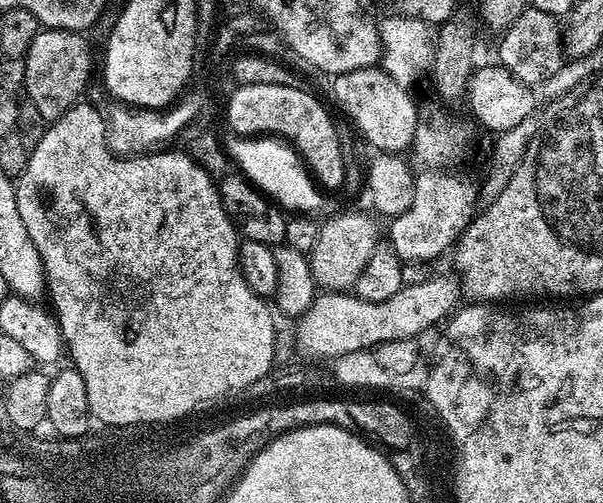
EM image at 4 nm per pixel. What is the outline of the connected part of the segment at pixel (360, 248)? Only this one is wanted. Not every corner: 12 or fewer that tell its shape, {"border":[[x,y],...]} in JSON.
{"border":[[372,213],[320,223],[307,257],[322,291],[352,291],[379,250]]}

